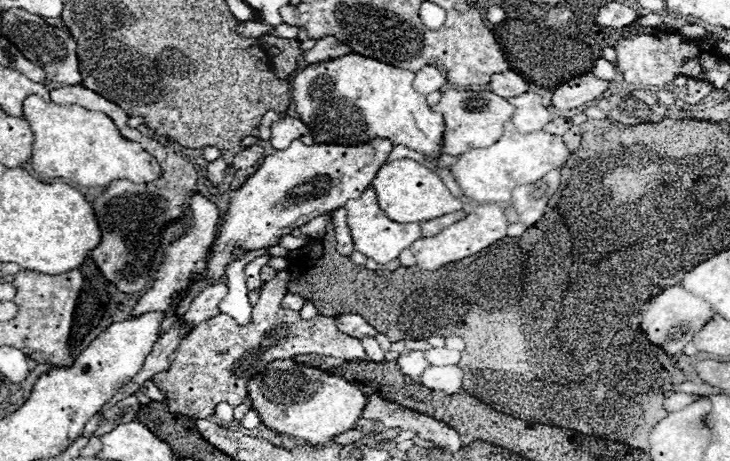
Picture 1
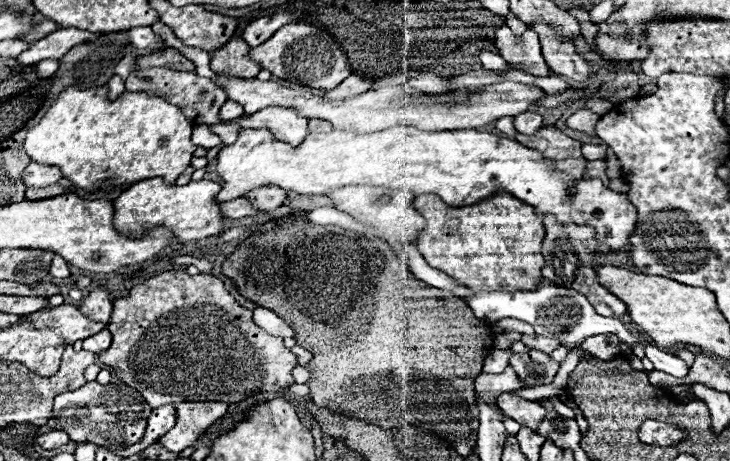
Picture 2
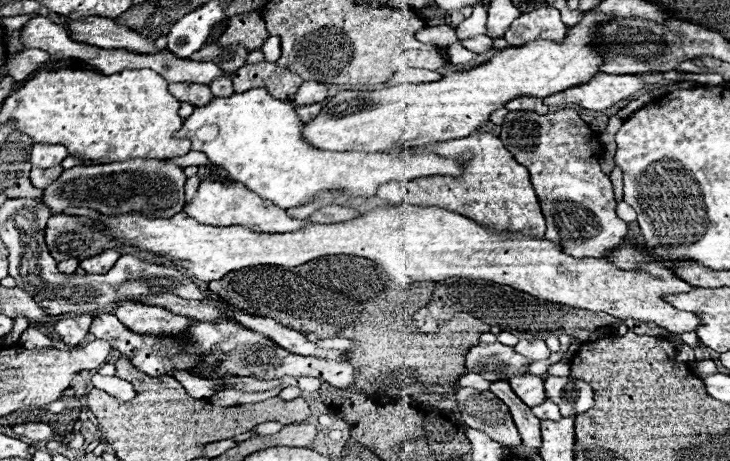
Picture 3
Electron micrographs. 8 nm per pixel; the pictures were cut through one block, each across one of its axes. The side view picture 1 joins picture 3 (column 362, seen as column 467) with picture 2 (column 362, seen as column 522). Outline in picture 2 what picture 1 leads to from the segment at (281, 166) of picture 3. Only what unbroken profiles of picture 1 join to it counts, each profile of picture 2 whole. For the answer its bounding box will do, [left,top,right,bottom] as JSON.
[214,126,638,250]

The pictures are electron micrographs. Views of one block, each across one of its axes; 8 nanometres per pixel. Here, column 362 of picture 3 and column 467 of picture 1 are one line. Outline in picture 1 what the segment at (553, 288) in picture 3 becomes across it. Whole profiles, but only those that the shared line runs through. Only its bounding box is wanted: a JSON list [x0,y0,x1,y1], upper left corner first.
[410,204,508,272]

